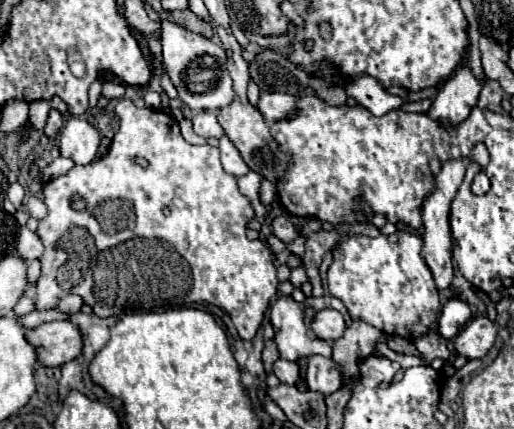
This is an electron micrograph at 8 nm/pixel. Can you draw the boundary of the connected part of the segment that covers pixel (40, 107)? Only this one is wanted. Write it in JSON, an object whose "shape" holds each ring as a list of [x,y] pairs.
{"shape":[[[38,100],[38,102],[32,102],[30,104],[30,124],[34,128],[44,128],[46,126],[46,116],[48,116],[48,110],[50,110],[50,104],[44,102],[44,100]]]}

